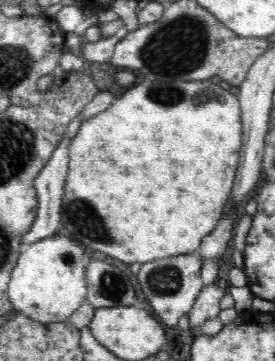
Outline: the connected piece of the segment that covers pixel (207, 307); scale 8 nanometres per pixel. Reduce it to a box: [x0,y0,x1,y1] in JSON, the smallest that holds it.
[188,285,224,330]

